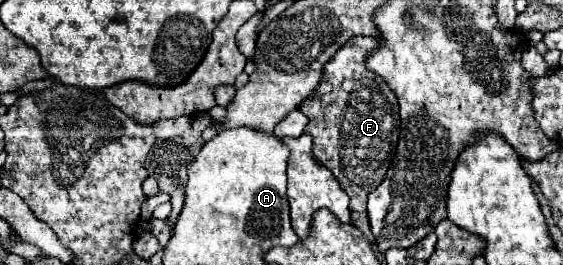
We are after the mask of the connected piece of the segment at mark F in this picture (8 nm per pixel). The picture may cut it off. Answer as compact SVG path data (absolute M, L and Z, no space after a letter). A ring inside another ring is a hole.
M351 38L325 64L319 88L299 106L309 118L305 134L313 138L313 156L335 174L351 198L349 208L353 212L363 212L367 194L383 182L399 138L397 98L389 86L365 66L367 56L379 46L381 38ZM351 108L355 108L355 112L351 112Z

